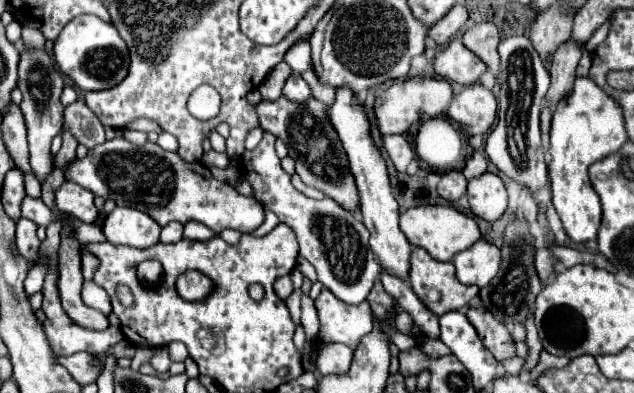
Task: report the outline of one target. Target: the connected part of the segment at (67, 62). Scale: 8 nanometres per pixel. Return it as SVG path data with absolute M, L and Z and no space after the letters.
M78 16L60 32L54 44L54 58L60 70L74 80L74 84L82 90L108 90L120 84L126 78L130 68L128 46L120 38L118 30L100 20L98 16Z

